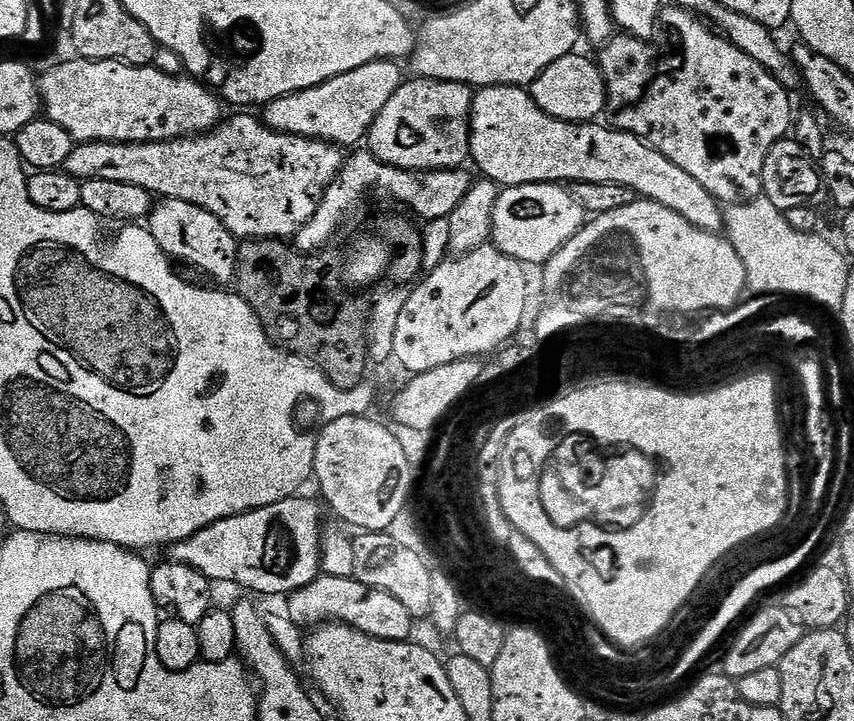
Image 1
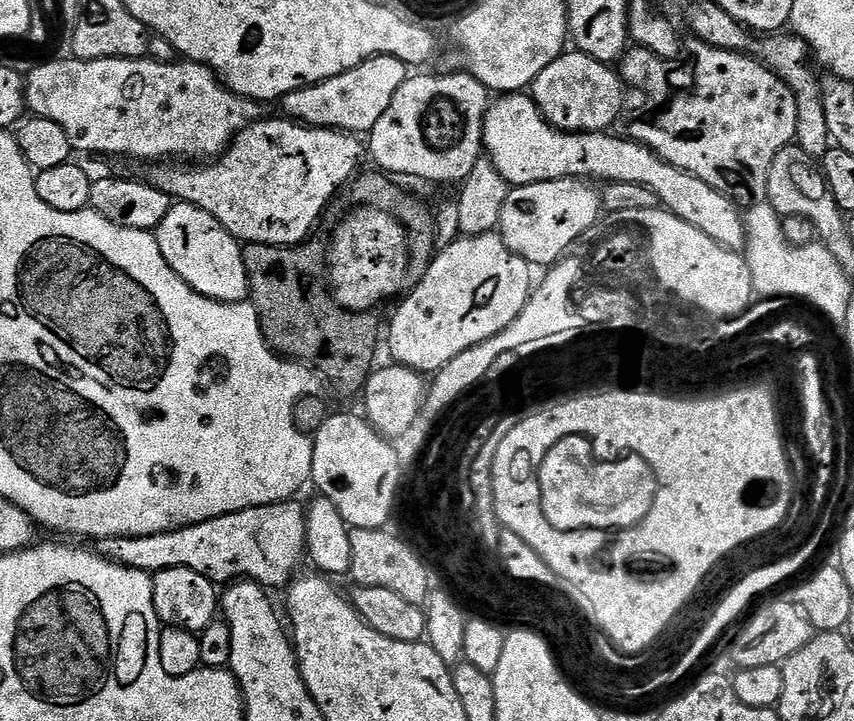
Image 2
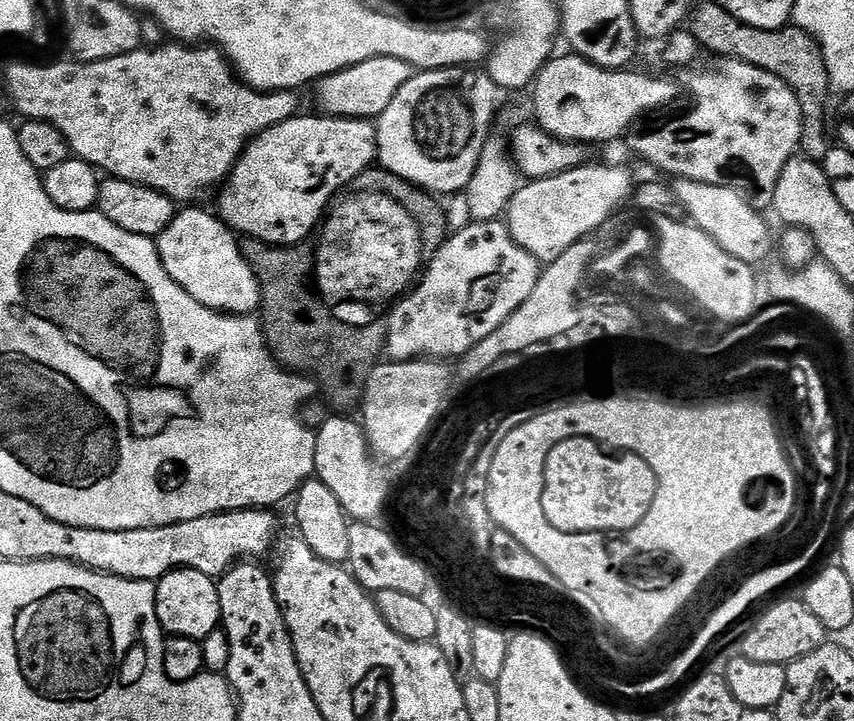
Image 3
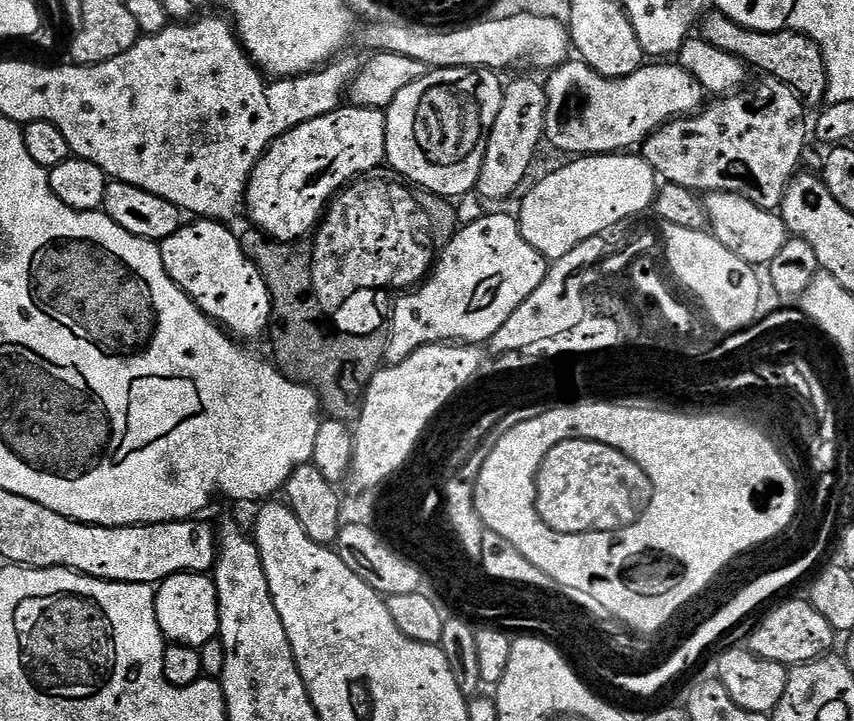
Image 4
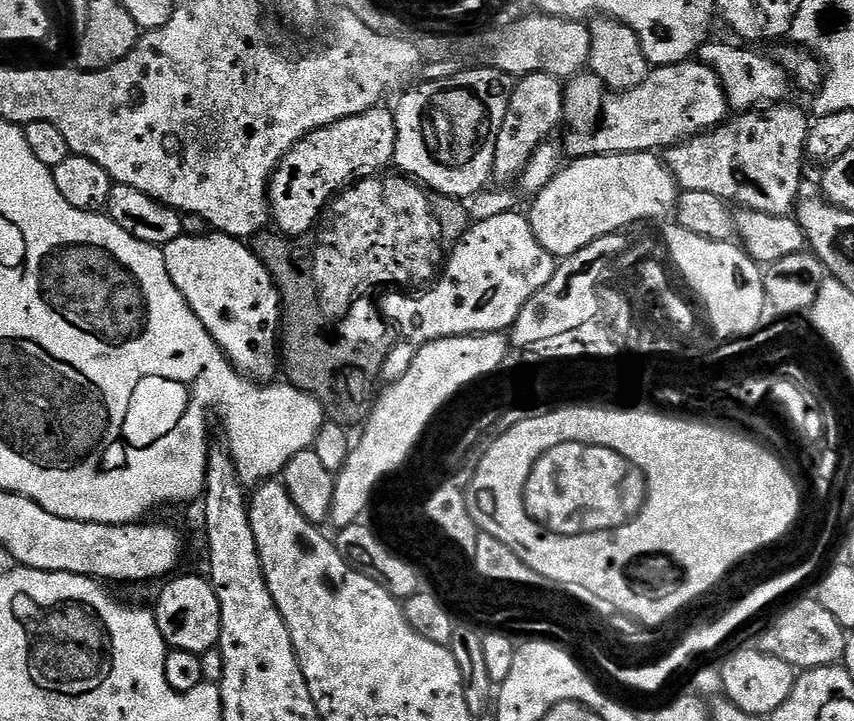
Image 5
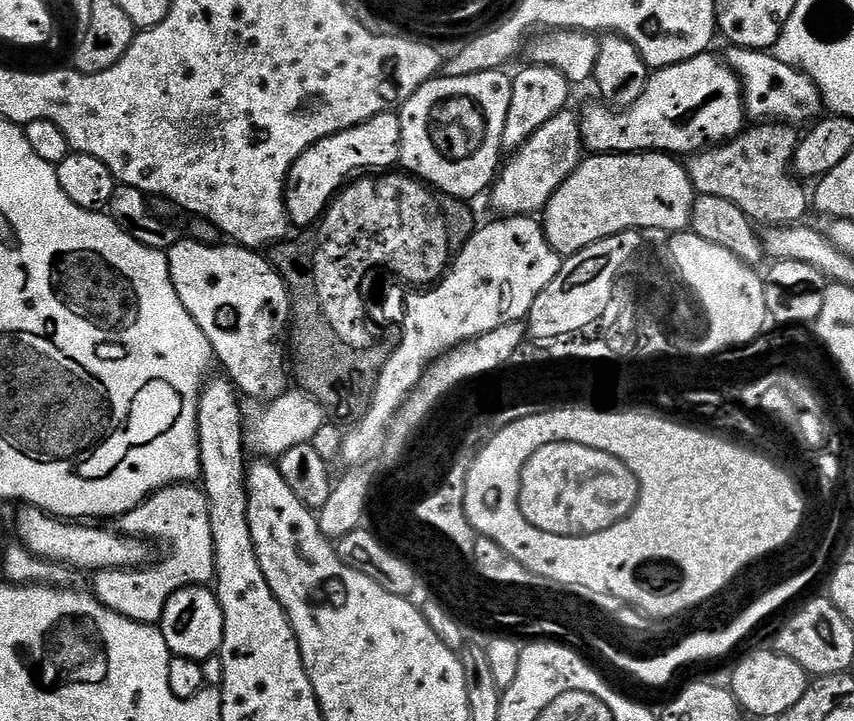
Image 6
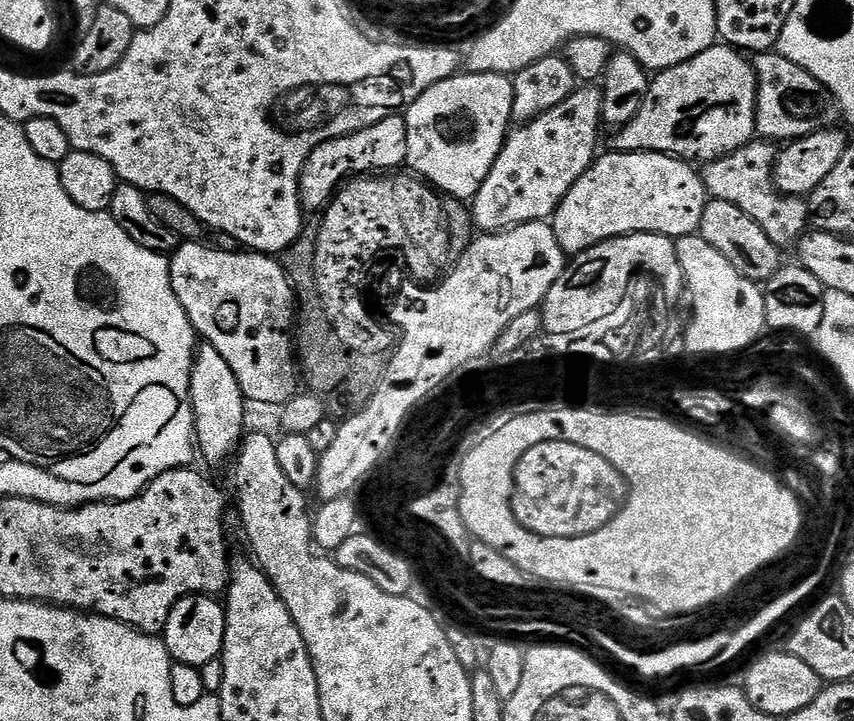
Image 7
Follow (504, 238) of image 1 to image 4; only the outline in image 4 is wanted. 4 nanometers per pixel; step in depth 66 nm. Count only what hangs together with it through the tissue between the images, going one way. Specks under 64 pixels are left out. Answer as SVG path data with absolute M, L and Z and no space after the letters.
M643 155L581 156L571 162L549 176L541 175L534 190L518 204L522 238L549 262L562 259L574 246L590 238L607 234L610 226L647 213L658 191L656 171L644 161Z

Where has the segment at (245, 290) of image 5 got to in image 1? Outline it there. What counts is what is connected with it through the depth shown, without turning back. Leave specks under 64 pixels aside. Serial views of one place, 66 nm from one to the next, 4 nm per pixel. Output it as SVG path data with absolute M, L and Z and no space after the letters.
M161 199L147 217L146 227L165 256L173 261L181 260L182 263L213 276L217 280L215 283L220 286L228 286L235 281L238 240L230 234L230 230L226 230L226 226L222 226L218 218L214 218L214 214L190 202Z

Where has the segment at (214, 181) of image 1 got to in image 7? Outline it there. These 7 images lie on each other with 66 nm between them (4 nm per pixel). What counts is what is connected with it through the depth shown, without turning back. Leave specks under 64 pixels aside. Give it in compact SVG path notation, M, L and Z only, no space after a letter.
M394 114L390 118L386 118L382 122L378 122L374 127L367 128L366 130L362 130L361 132L355 132L354 134L350 134L349 136L343 136L342 138L338 138L337 140L331 140L330 142L326 142L322 146L318 146L318 150L314 150L314 154L310 156L308 161L306 162L306 166L304 167L304 173L300 176L300 203L304 205L305 209L309 213L316 212L319 213L321 209L325 207L332 200L334 196L336 196L338 189L351 177L353 174L351 172L356 172L361 168L361 173L364 174L380 174L383 173L385 170L383 168L390 168L386 170L396 170L399 164L403 165L408 158L408 122L407 119L403 115Z

